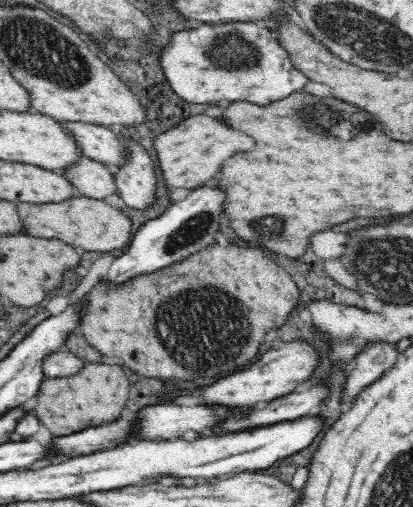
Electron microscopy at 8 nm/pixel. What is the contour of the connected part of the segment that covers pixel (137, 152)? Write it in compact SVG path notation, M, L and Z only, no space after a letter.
M121 136L125 139L126 150L130 152L128 156L128 163L114 169L115 183L119 187L118 196L125 201L125 204L130 209L135 209L135 211L147 211L150 207L153 207L158 200L158 185L159 180L157 180L157 172L153 167L153 161L149 154L143 149L143 146L136 144L133 140Z

